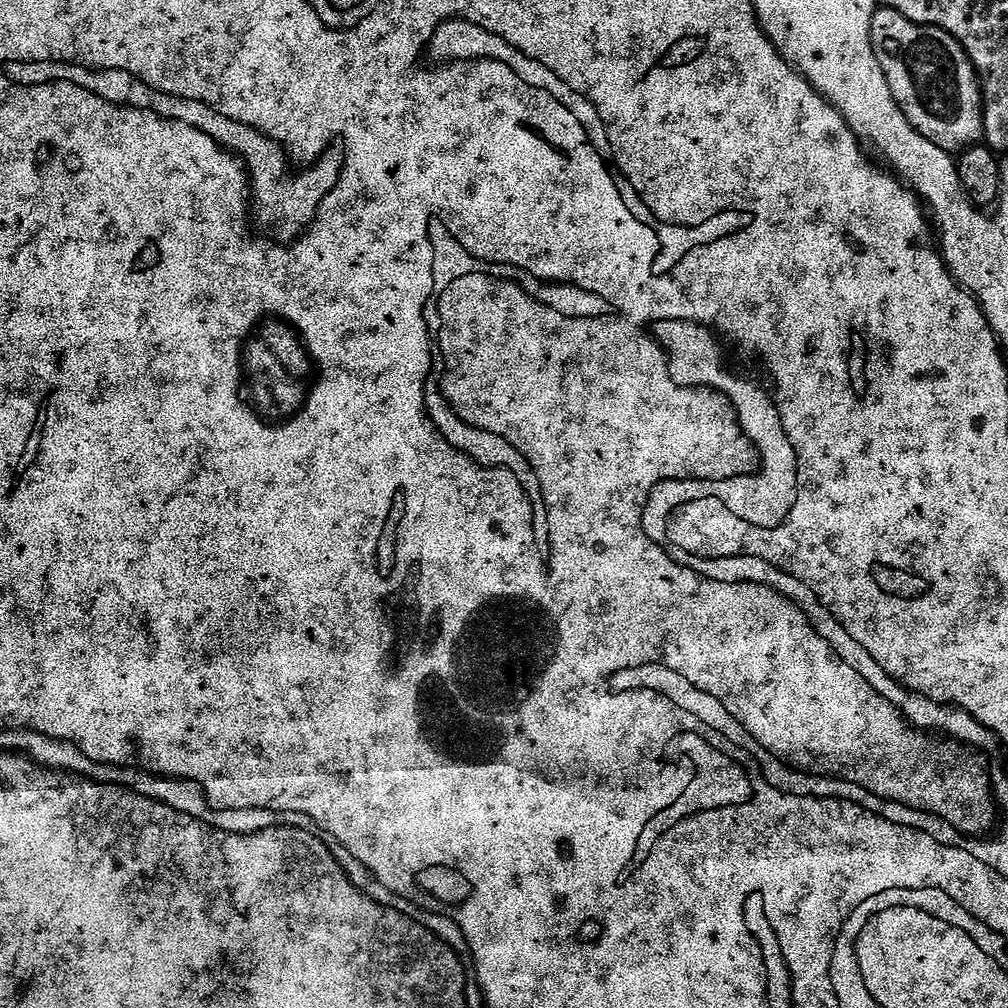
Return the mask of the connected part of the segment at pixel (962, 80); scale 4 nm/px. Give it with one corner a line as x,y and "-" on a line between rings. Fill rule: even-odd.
877,7
870,26
870,38
874,54
882,66
882,74
886,74
886,82
890,82
894,102
922,138
934,142
934,146
949,154
959,154
983,141
984,97
980,94
980,77
976,75
976,68
966,50
953,36
941,28
910,22
910,18
898,14
898,10

